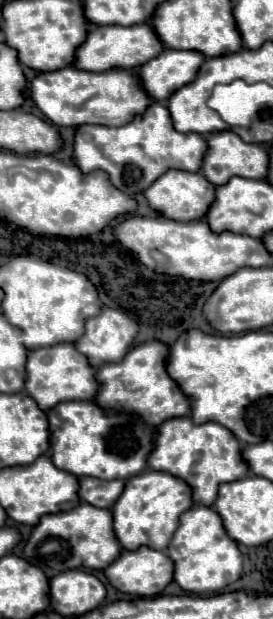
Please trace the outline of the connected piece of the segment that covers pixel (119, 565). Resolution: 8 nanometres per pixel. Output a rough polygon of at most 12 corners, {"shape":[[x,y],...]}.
{"shape":[[142,545],[106,569],[122,593],[152,597],[172,581],[174,561]]}

